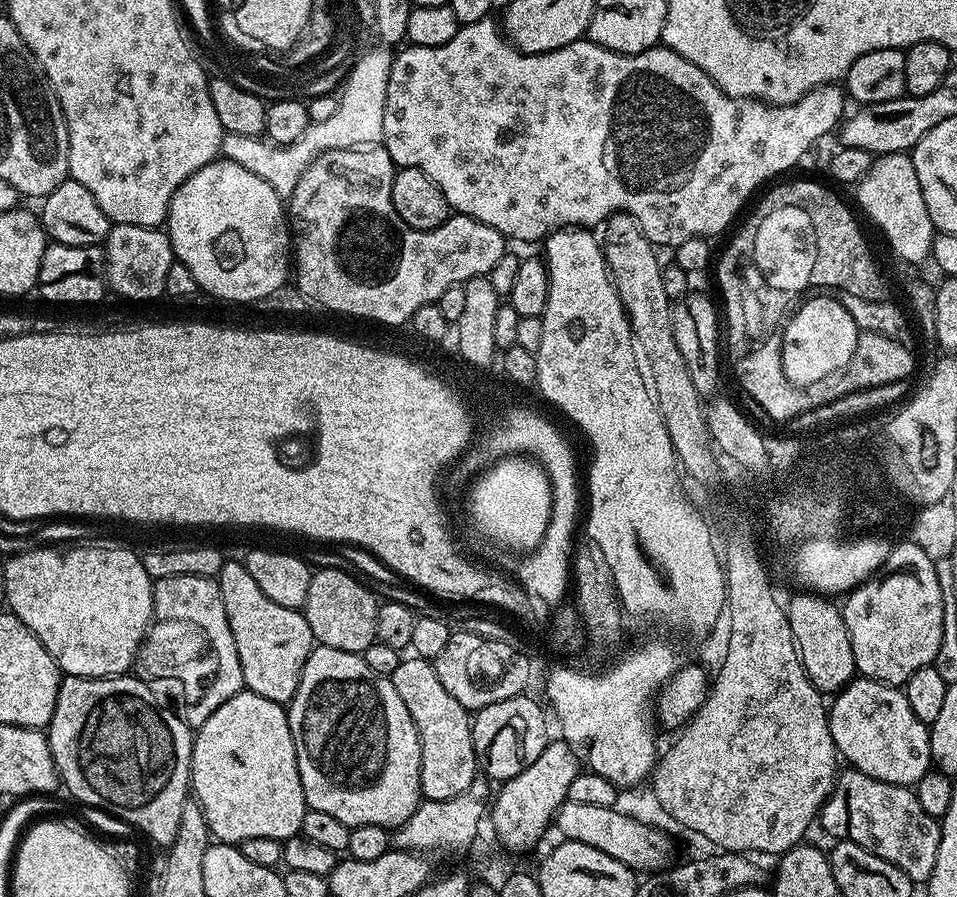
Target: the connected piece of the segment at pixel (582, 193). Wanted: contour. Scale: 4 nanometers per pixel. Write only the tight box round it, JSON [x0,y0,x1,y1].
[381,16,846,246]

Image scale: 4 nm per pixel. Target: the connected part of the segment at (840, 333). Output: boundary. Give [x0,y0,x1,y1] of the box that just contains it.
[779,294,857,386]

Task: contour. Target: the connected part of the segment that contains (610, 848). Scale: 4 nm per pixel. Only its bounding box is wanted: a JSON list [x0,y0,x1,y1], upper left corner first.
[554,799,674,874]

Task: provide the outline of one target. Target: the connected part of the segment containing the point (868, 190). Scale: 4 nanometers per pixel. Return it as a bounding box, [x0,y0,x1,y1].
[854,152,934,264]

